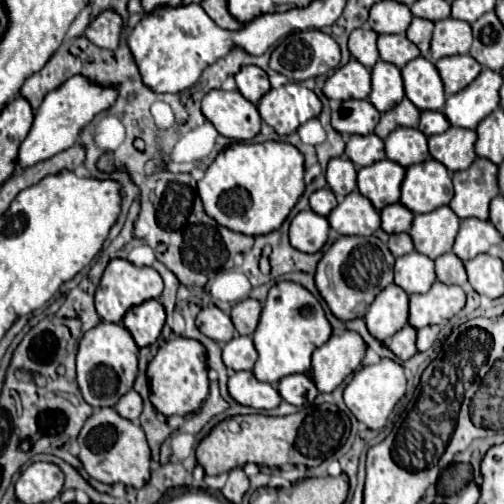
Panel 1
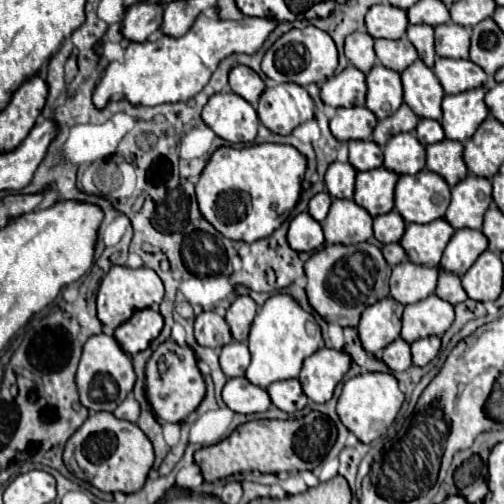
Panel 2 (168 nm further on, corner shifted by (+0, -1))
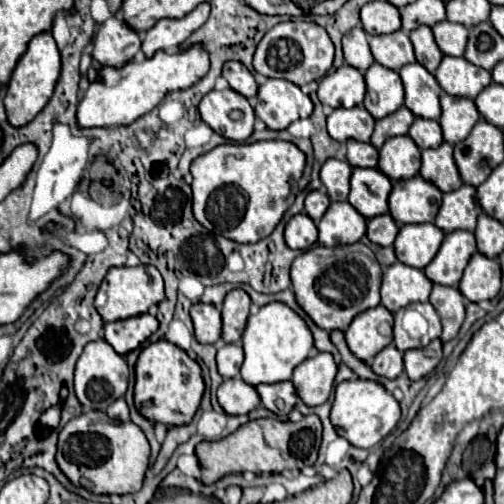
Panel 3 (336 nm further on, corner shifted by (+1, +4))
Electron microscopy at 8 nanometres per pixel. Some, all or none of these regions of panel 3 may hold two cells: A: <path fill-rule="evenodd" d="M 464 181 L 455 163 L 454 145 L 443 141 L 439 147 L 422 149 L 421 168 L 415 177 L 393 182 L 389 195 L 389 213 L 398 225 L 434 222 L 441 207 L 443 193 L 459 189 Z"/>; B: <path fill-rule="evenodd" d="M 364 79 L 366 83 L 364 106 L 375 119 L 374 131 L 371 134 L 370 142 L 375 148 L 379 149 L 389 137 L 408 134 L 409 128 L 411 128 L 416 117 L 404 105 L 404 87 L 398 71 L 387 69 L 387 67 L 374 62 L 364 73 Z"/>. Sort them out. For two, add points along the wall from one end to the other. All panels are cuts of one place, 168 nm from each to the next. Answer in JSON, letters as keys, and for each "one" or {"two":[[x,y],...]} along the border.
{"A":{"two":[[418,175],[420,174],[430,180],[442,193]]},"B":{"two":[[403,105],[389,113],[375,120]]}}

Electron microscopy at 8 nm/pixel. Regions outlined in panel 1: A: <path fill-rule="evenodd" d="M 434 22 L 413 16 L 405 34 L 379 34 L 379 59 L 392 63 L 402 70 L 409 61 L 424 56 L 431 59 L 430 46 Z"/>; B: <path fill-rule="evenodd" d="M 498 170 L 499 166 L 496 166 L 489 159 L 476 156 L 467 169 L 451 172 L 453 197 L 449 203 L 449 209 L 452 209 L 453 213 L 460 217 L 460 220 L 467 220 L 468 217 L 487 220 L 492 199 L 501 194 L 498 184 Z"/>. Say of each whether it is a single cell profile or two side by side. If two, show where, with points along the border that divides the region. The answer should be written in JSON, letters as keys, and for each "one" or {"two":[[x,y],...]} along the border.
{"A":{"two":[[405,34],[414,45],[422,55]]},"B":"one"}

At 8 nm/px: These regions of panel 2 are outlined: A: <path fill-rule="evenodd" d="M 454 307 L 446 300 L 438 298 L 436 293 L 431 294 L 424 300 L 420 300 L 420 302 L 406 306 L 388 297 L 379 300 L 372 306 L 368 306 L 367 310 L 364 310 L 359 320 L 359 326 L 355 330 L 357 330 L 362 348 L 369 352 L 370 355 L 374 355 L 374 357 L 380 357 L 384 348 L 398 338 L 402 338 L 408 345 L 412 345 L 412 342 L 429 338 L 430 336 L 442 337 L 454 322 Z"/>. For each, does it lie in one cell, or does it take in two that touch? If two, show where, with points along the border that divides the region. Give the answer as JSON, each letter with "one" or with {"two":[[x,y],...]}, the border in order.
{"A":{"two":[[405,306],[401,315],[399,337]]}}

